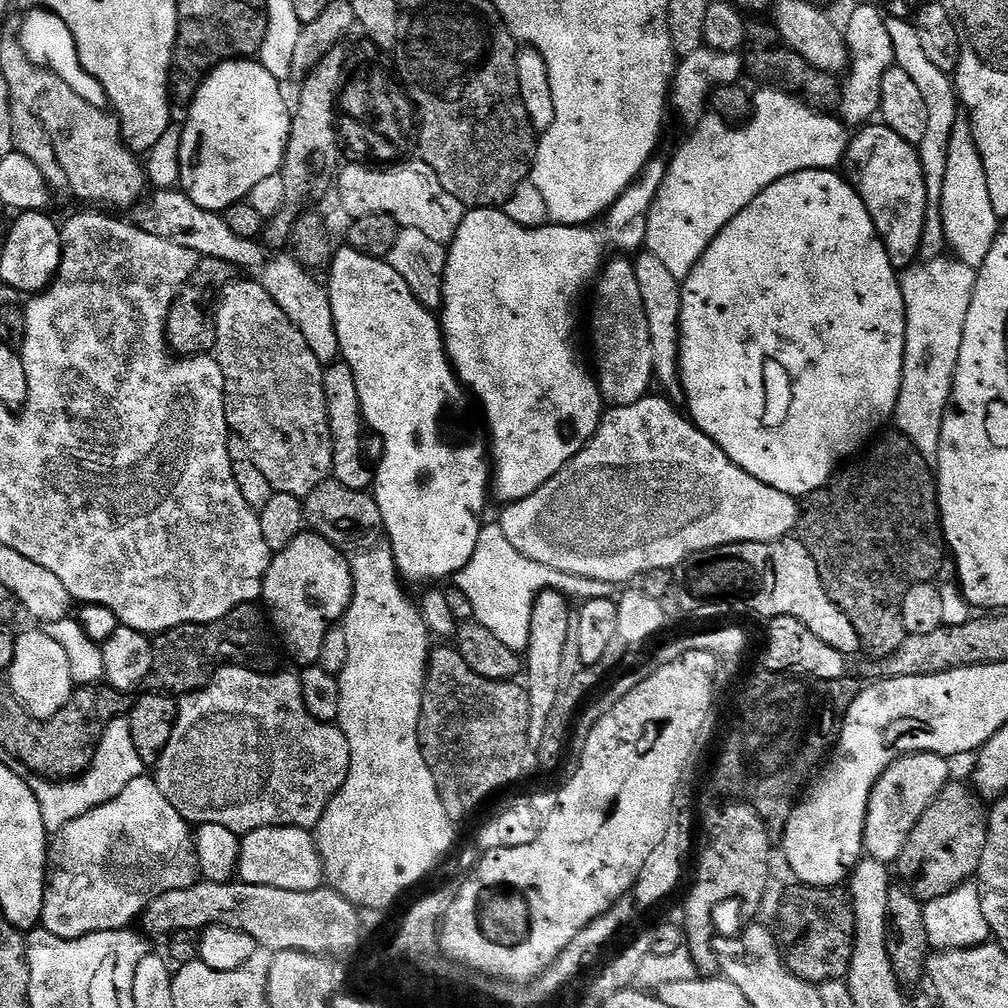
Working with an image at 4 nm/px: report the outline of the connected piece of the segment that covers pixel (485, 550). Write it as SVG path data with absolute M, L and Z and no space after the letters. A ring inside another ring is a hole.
M499 523L483 525L479 532L478 545L470 562L457 573L455 587L470 600L473 619L490 630L496 638L515 652L525 653L529 644L530 618L539 595L553 591L568 600L613 600L620 592L619 585L601 582L597 579L582 578L578 575L562 574L551 570L518 553L506 539Z

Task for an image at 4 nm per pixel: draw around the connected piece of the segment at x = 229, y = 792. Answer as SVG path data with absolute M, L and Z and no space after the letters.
M225 666L216 669L212 681L198 692L188 692L185 700L179 701L176 710L176 725L174 734L170 734L170 742L160 756L160 761L154 765L154 779L158 790L182 814L189 825L199 826L214 823L226 829L243 834L259 828L296 827L315 830L322 814L326 814L326 806L342 790L350 770L350 742L346 742L346 734L336 724L323 724L314 719L306 710L306 702L302 702L302 686L299 675L291 676L288 672L277 671L275 674L265 674L248 666Z

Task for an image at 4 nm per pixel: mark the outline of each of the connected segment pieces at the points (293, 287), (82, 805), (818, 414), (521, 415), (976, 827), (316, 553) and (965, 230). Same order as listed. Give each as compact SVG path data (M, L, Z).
M156 190L151 194L152 197L149 195L135 205L136 227L158 238L166 238L166 242L174 242L174 246L186 246L186 250L194 250L201 258L218 258L236 270L245 268L248 271L245 273L255 278L264 287L266 294L278 302L282 314L294 322L298 334L306 338L306 346L310 346L310 351L320 364L327 366L341 359L338 330L334 326L334 310L330 306L327 287L321 281L319 284L311 271L303 268L290 254L272 254L276 256L270 257L264 264L264 252L256 240L230 234L230 226L226 226L221 213L194 206L194 202L190 202L188 195L182 191Z
M121 718L110 722L104 731L102 742L94 754L92 764L82 776L65 779L63 782L53 782L51 779L36 778L31 781L32 792L36 796L38 806L42 810L42 822L48 827L49 833L61 832L74 818L82 818L90 810L110 802L134 778L145 775L146 765L138 758L138 750L134 750L134 738L130 738L130 722Z
M808 169L805 172L792 173L778 182L774 182L766 190L762 190L762 194L758 194L758 198L754 198L754 202L750 202L750 206L743 208L743 210L717 234L714 238L714 242L710 242L710 246L702 254L702 258L694 266L694 270L691 274L683 277L680 293L682 294L682 314L680 315L680 385L684 388L683 403L685 405L688 404L688 410L686 409L687 415L690 417L692 423L702 430L702 434L706 434L711 438L739 468L746 470L746 474L758 478L758 482L766 482L766 486L774 486L774 490L782 490L782 494L786 494L787 496L807 498L811 496L813 492L817 492L822 485L827 484L828 481L836 475L841 465L851 461L853 457L877 435L875 432L878 431L887 420L889 423L889 421L895 417L898 394L902 386L904 347L906 346L906 310L904 309L904 299L902 298L902 290L900 289L900 276L898 275L896 267L890 262L890 254L886 250L886 246L882 242L882 238L878 234L878 230L866 210L862 198L839 171Z
M659 158L649 160L648 165L637 176L636 183L627 188L613 202L612 207L604 213L599 222L593 223L591 226L549 222L543 228L523 228L513 222L500 208L474 208L465 211L464 221L458 226L458 234L452 239L451 244L447 245L448 261L444 271L444 303L442 305L444 346L448 349L448 359L451 360L456 375L460 378L460 383L464 385L465 389L470 390L475 399L477 396L481 406L484 407L484 416L488 419L486 432L490 437L490 464L494 469L494 496L495 499L497 496L498 499L504 500L505 505L510 505L516 500L534 494L534 490L538 490L546 482L550 482L550 478L554 478L554 474L558 474L558 470L565 468L587 446L592 435L598 430L600 417L605 411L606 405L600 398L600 387L597 386L593 373L589 369L587 372L580 365L579 358L576 357L576 348L572 345L572 335L576 332L576 320L572 317L572 311L575 310L576 303L579 302L580 295L584 292L584 287L587 284L589 287L599 276L600 270L604 267L610 254L636 254L645 247L648 215L652 209L656 191L662 186L667 173L668 164L665 161L662 162Z
M949 782L943 788L926 814L918 818L900 855L898 867L905 880L901 881L921 902L950 894L959 884L969 883L980 869L988 837L988 812L985 801L965 784Z
M305 530L298 538L294 538L294 542L290 542L290 546L286 546L286 550L273 555L272 564L264 576L262 600L263 603L268 603L266 612L270 617L271 627L278 640L280 635L279 643L282 648L284 643L289 658L294 663L300 664L301 669L319 665L326 633L330 626L339 625L343 621L352 601L352 565L349 557L339 552L330 542L326 542L326 538L316 535L311 530Z
M964 114L958 116L953 133L950 134L941 216L951 255L970 268L981 268L986 262L986 254L990 254L990 246L994 246L1002 220L994 214L994 206L990 202L990 186L986 186L986 170L974 142L972 121Z

